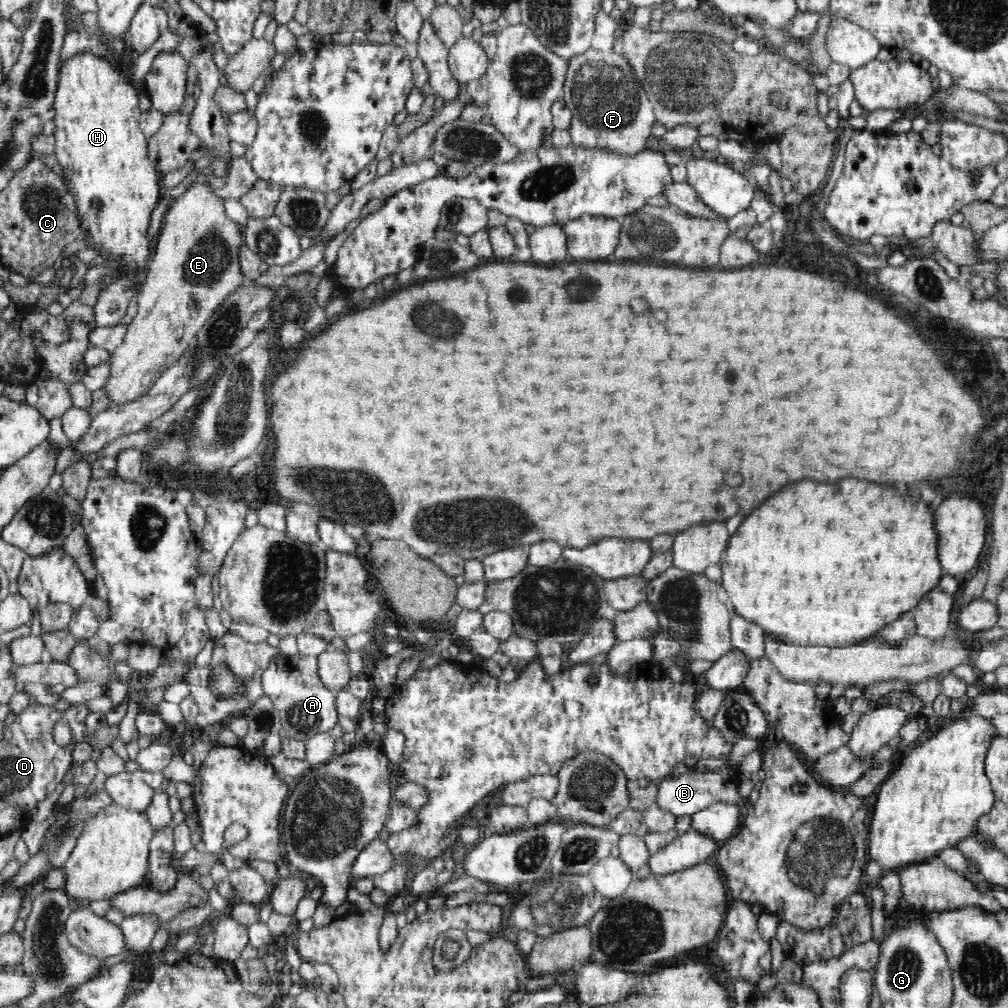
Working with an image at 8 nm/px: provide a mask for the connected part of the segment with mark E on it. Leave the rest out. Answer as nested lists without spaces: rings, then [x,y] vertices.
[[[197,181],[168,206],[162,218],[162,231],[158,233],[156,252],[146,262],[147,270],[137,296],[137,315],[127,328],[124,342],[110,353],[110,374],[105,389],[112,405],[132,402],[144,396],[158,378],[192,346],[196,333],[222,301],[247,281],[238,261],[242,233],[238,224],[225,214],[223,201],[203,181]]]

